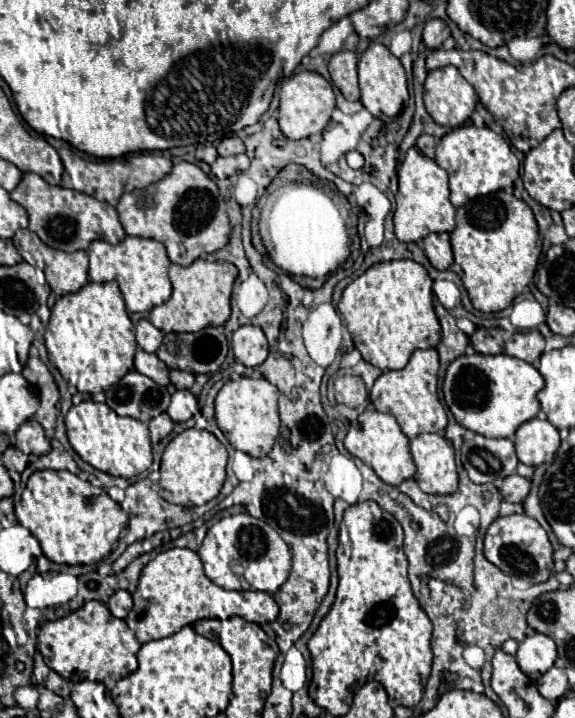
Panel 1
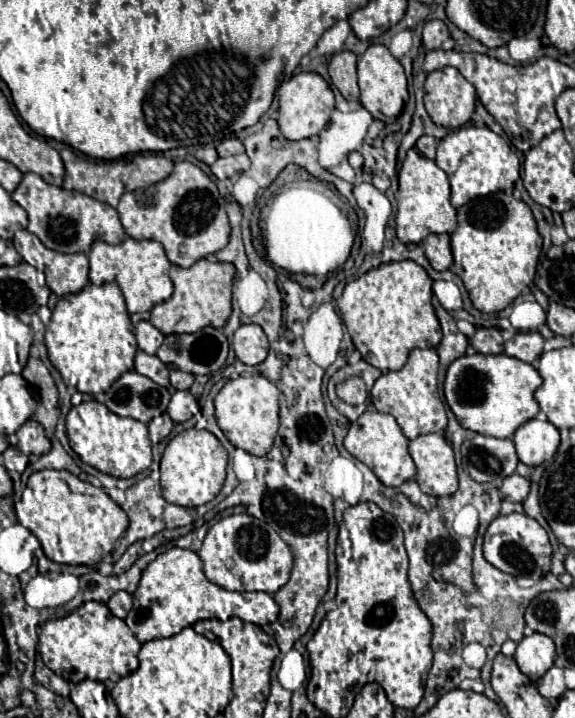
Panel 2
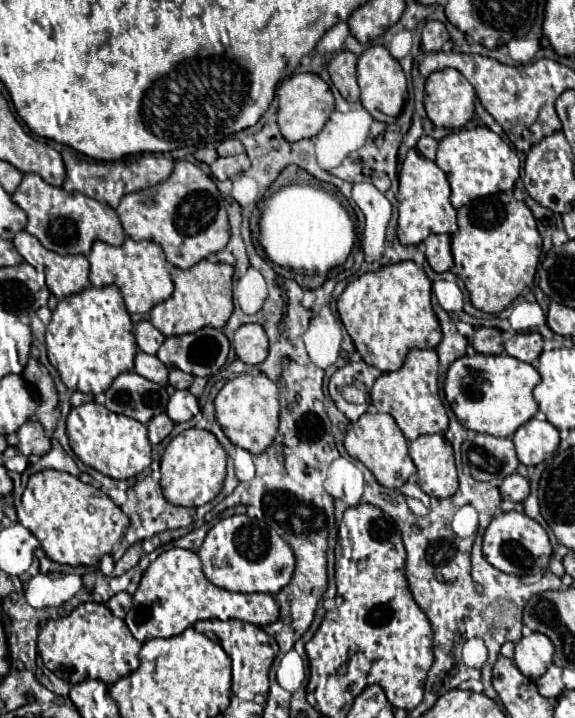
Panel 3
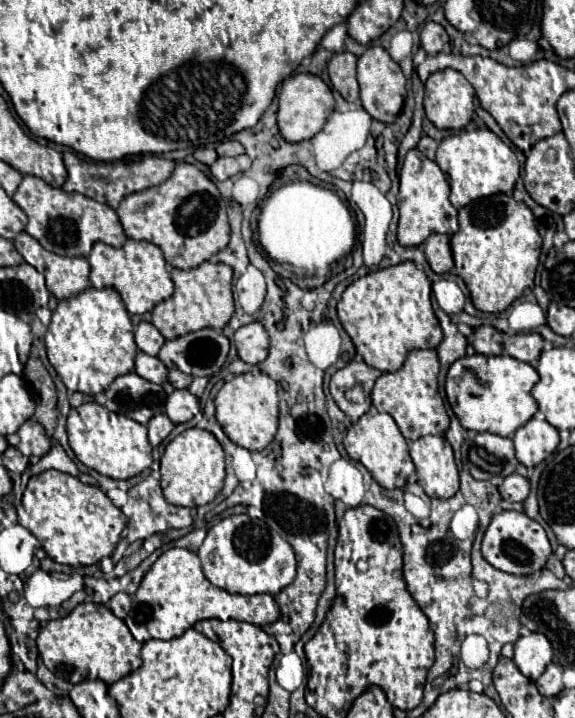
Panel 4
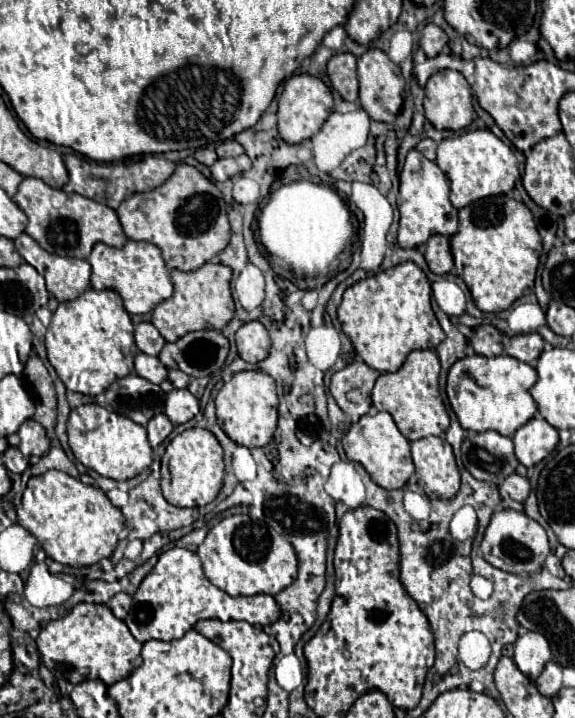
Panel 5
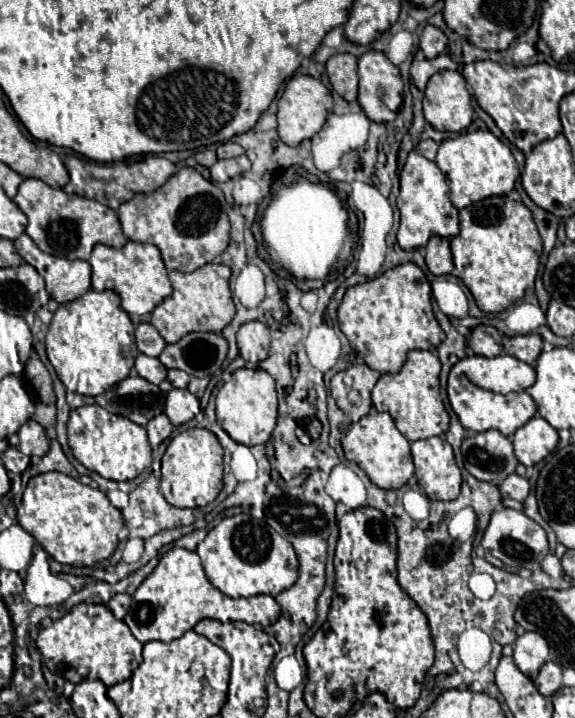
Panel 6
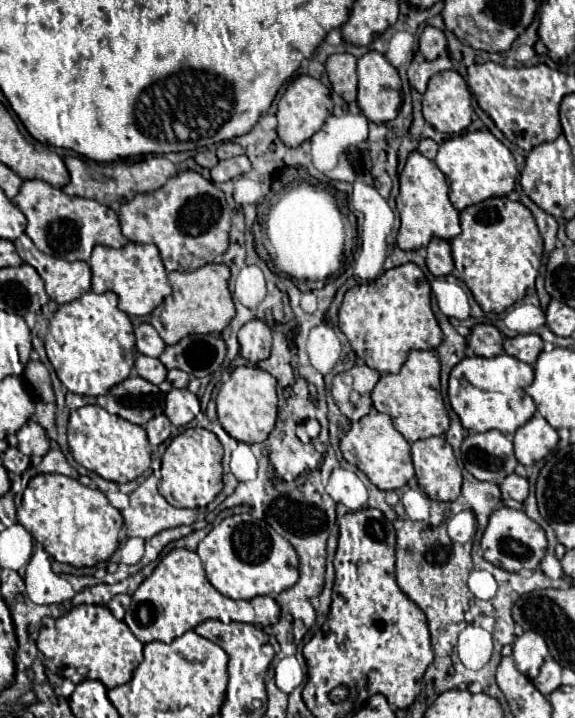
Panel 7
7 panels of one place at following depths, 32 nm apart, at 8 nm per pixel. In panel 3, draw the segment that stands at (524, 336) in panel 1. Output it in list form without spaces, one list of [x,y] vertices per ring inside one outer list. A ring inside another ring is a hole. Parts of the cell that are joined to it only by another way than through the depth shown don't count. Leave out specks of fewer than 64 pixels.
[[[518,332],[504,342],[506,354],[510,354],[522,362],[538,360],[542,346],[544,346],[544,340],[538,332]]]

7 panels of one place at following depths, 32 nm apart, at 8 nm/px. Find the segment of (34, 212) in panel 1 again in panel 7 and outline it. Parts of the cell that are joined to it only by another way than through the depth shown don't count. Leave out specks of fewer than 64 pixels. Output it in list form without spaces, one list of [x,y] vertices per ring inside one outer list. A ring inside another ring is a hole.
[[[26,180],[18,196],[12,198],[12,204],[18,206],[26,216],[26,234],[30,236],[30,240],[36,244],[40,252],[48,256],[62,258],[68,262],[86,262],[90,260],[94,246],[122,248],[128,244],[128,240],[120,232],[118,214],[112,208],[102,206],[96,200],[66,196],[62,190],[52,188],[42,180]]]

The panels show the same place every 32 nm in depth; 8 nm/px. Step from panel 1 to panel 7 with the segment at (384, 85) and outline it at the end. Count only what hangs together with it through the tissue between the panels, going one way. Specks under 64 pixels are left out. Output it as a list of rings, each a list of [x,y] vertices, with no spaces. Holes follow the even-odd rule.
[[[372,50],[358,58],[358,106],[370,122],[384,124],[398,116],[400,90],[396,68],[380,52]]]

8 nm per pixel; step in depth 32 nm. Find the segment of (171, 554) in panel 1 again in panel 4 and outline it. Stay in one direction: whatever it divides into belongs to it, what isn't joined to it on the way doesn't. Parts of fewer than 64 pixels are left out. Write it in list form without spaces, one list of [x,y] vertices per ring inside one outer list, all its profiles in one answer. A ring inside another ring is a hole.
[[[170,548],[158,556],[152,564],[140,588],[132,596],[132,610],[126,616],[126,626],[138,642],[148,642],[152,638],[172,640],[182,636],[198,620],[218,618],[218,620],[240,620],[256,626],[272,624],[280,618],[280,608],[270,594],[228,594],[226,590],[210,584],[202,572],[198,554],[186,548]]]

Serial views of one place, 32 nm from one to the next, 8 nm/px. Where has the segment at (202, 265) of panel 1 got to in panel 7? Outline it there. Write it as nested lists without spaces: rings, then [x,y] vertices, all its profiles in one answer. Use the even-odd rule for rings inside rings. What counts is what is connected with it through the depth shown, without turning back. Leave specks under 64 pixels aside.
[[[206,264],[194,272],[170,272],[172,294],[152,312],[152,326],[166,344],[178,344],[190,334],[220,334],[234,318],[234,302],[228,288],[230,270],[224,264]]]

